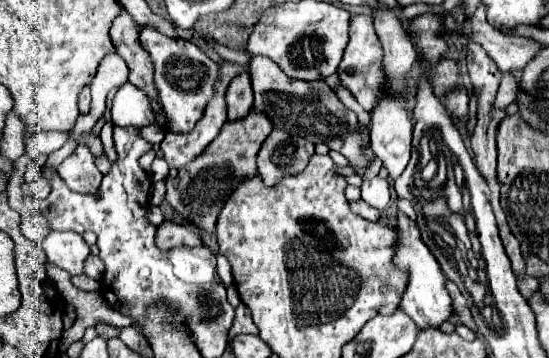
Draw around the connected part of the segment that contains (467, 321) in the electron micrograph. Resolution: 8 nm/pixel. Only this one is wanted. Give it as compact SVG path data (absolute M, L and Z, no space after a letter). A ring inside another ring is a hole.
M448 280L448 292L450 292L452 302L454 302L454 314L460 318L460 322L462 322L464 326L468 326L470 330L478 332L478 330L476 330L476 324L474 324L474 320L472 320L472 316L470 316L470 310L468 310L468 306L466 306L464 296L458 292L458 286L452 284L450 280Z

